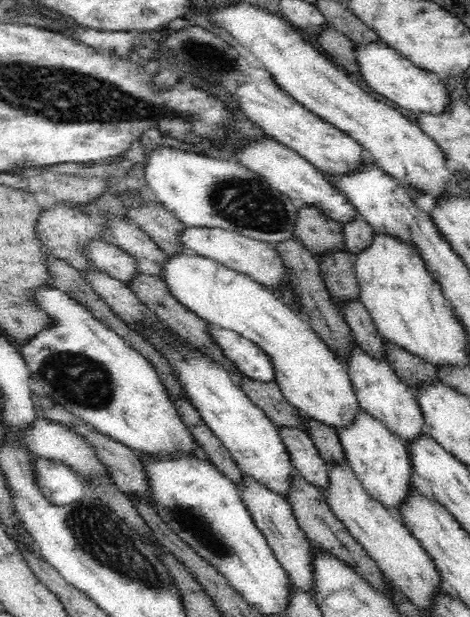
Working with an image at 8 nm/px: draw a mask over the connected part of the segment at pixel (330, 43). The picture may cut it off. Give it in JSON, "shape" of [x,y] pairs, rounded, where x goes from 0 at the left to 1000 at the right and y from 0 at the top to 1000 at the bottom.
{"shape":[[[698,41],[672,60],[679,75],[709,97],[717,97],[715,104],[721,104],[726,112],[738,113],[747,120],[760,120],[766,126],[764,133],[772,133],[760,96],[753,92],[757,73],[740,58]]]}

